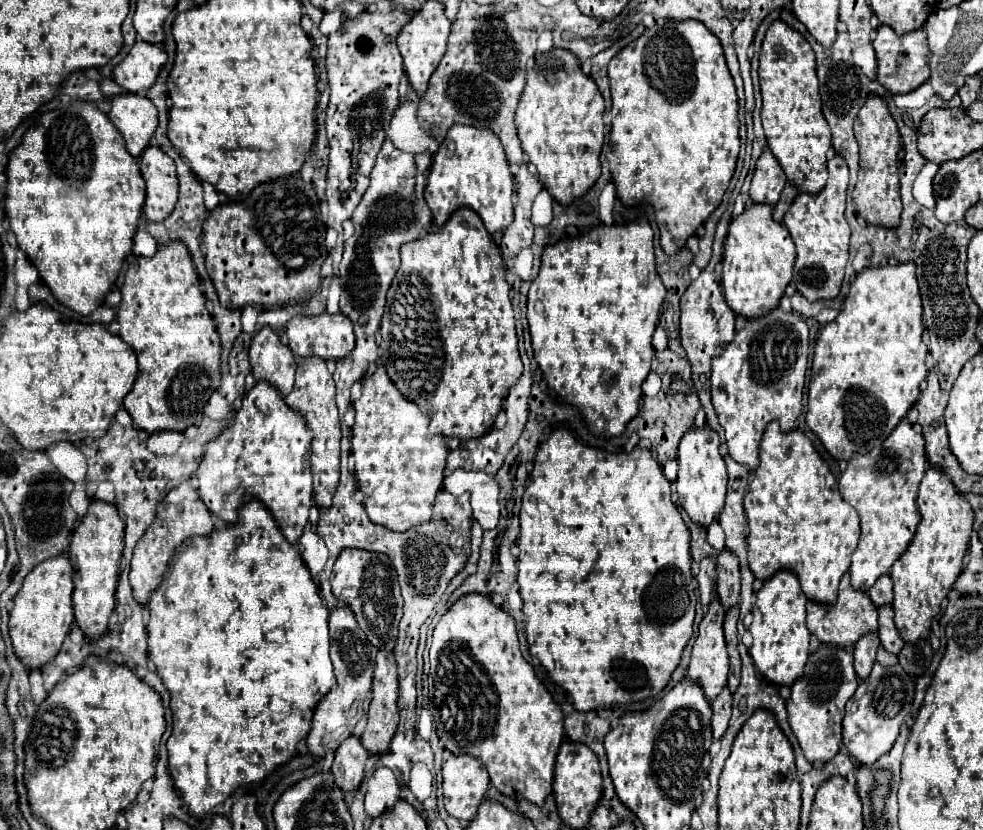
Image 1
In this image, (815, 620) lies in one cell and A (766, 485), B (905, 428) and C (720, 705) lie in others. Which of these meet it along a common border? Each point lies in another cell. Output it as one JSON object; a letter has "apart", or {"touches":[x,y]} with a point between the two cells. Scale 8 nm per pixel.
{"A":{"touches":[836,597]},"B":{"touches":[853,586]},"C":"apart"}

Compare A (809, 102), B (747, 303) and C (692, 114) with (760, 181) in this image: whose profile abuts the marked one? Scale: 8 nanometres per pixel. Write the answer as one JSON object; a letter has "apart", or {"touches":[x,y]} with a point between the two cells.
{"A":{"touches":[777,163]},"B":{"touches":[762,203]},"C":"apart"}

